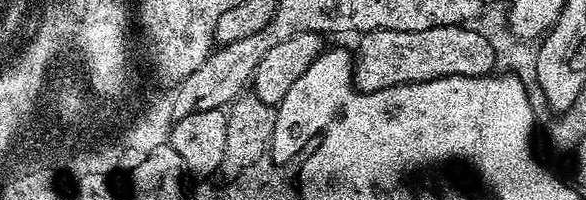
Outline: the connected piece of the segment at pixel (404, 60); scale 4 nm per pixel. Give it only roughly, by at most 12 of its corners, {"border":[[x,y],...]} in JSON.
{"border":[[451,24],[359,37],[360,93],[498,64],[483,31]]}

